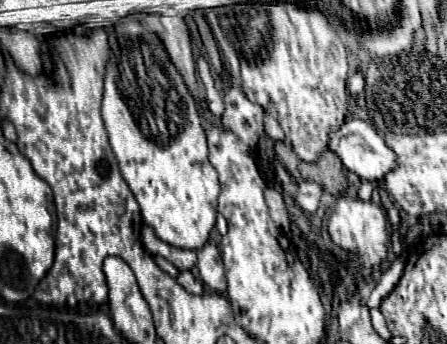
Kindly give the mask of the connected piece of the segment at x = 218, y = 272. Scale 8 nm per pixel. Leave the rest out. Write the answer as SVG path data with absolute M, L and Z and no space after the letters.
M206 243L198 251L196 267L200 271L200 279L204 281L204 285L208 285L210 289L214 289L218 293L226 291L226 271L224 271L222 257L214 243Z

